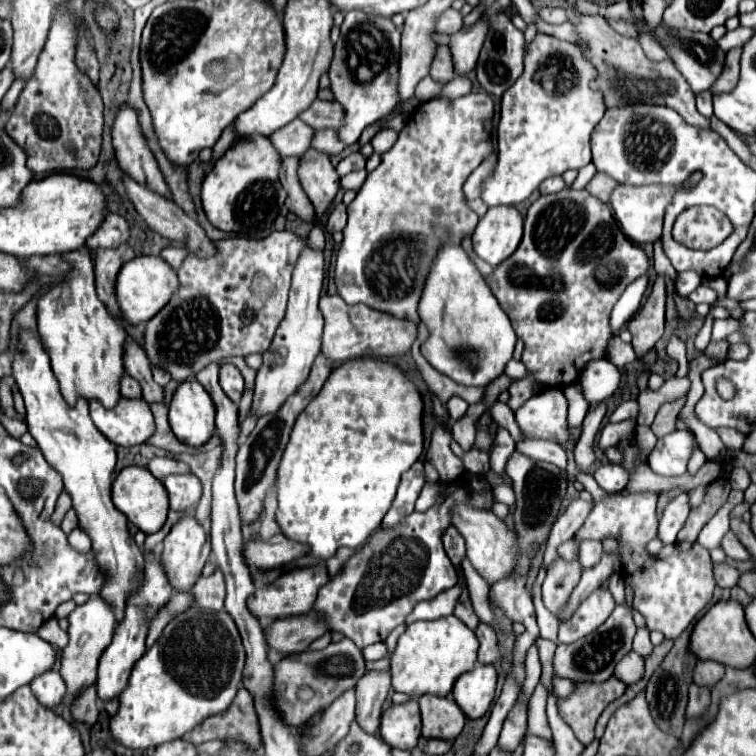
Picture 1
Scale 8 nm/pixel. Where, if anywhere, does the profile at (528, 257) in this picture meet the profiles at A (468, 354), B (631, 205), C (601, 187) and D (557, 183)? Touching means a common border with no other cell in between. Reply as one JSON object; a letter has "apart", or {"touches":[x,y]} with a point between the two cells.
{"A":{"touches":[501,307]},"B":{"touches":[619,226]},"C":{"touches":[595,196]},"D":{"touches":[553,193]}}

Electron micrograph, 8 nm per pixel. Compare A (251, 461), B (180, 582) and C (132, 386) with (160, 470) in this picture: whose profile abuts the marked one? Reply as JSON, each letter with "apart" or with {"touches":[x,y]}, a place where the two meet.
{"A":"apart","B":"apart","C":"apart"}

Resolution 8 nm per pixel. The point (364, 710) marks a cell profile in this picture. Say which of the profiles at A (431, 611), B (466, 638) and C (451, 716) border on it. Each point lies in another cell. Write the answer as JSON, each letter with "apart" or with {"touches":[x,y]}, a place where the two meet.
{"A":"apart","B":{"touches":[390,679]},"C":"apart"}

